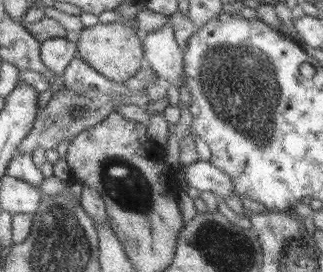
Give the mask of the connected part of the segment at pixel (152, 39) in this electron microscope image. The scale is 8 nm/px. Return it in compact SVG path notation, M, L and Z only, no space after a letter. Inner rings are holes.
M168 19L161 28L141 37L145 52L143 58L144 65L151 68L162 84L179 88L183 73L182 52L173 39L171 27Z

